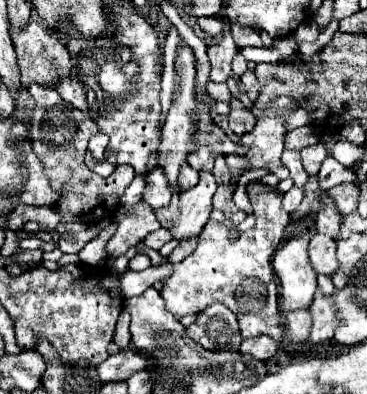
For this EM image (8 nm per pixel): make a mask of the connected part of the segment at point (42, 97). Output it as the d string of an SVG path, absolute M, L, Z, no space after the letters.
M30 86L28 92L38 104L38 108L34 110L34 118L30 120L32 148L36 150L36 154L42 156L46 174L50 176L52 184L60 190L60 202L56 202L56 208L54 208L60 216L60 222L96 224L102 218L110 218L112 212L116 212L116 208L120 206L120 198L126 186L136 176L134 168L128 164L120 164L108 178L102 178L90 172L84 166L84 152L88 146L88 140L94 134L98 134L96 122L88 114L66 104L56 90L42 88L42 86Z

